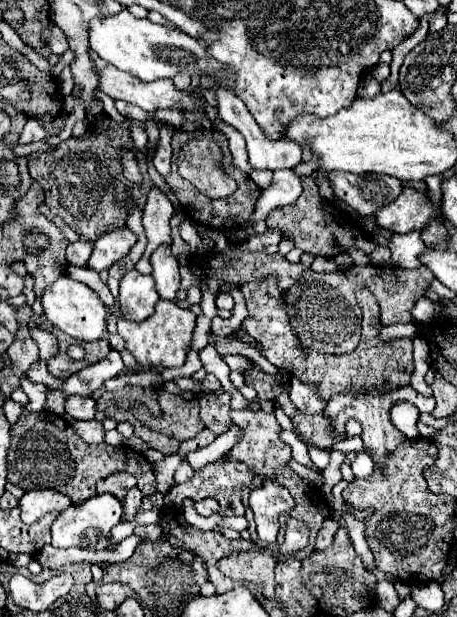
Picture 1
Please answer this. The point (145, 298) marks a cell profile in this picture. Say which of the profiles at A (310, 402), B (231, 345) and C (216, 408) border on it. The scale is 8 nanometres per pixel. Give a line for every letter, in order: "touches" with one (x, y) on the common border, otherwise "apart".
A: apart
B: apart
C: apart

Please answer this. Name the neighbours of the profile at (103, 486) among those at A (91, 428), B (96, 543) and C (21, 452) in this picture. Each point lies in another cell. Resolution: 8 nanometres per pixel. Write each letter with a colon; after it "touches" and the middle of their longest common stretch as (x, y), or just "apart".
A: apart
B: touches (111, 494)
C: touches (116, 472)

